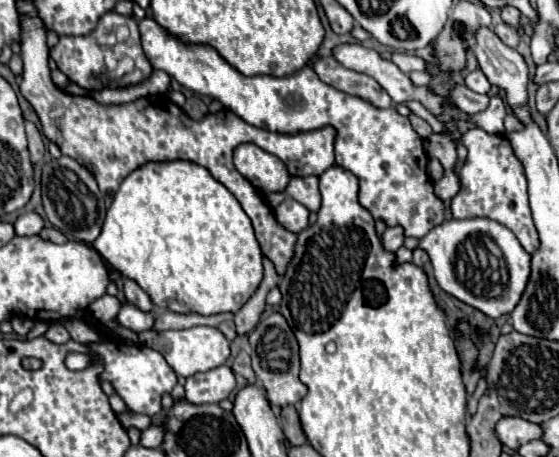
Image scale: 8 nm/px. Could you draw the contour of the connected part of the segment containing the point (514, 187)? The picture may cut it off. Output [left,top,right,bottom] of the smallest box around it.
[451,126,539,254]

